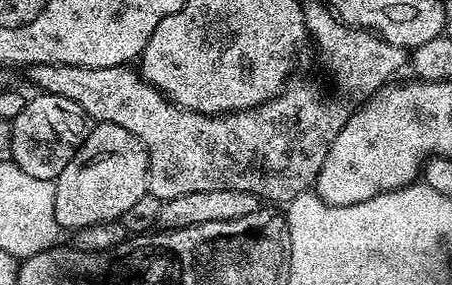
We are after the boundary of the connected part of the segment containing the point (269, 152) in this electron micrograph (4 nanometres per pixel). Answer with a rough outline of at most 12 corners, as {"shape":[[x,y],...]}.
{"shape":[[34,63],[128,129],[161,201],[311,190],[350,119],[304,80],[249,111],[177,107],[133,66]]}

